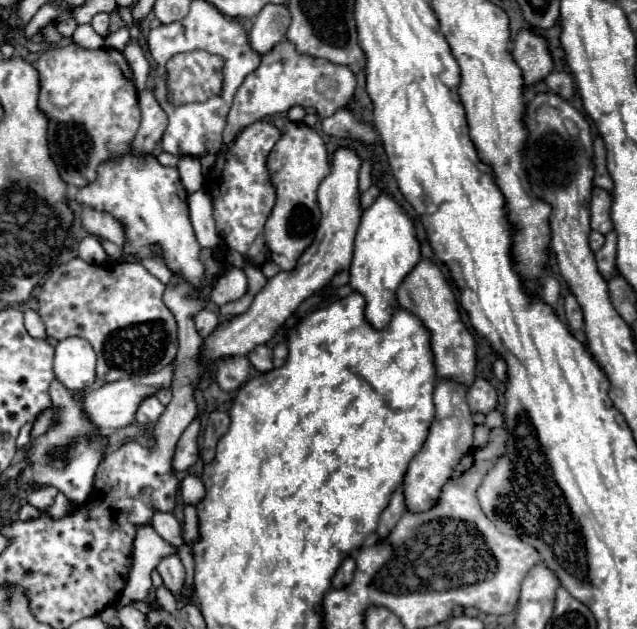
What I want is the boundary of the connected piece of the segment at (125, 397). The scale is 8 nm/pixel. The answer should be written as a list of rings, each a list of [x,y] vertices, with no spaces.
[[[174,362],[164,366],[158,372],[146,374],[146,376],[138,376],[138,378],[130,378],[130,380],[118,380],[118,382],[110,382],[100,386],[98,390],[90,390],[90,392],[74,392],[74,398],[80,400],[92,420],[92,424],[96,424],[98,430],[118,430],[124,426],[130,426],[134,422],[136,410],[140,406],[140,402],[148,396],[158,394],[162,388],[170,388],[172,386],[172,374],[174,374]]]

